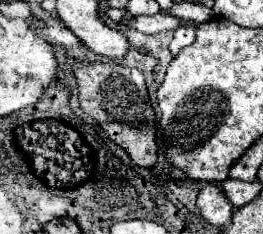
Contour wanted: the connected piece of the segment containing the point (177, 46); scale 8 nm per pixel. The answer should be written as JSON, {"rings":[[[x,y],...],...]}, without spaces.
{"rings":[[[195,26],[193,28],[177,28],[175,30],[175,36],[173,36],[173,42],[171,42],[171,54],[177,56],[181,48],[189,46],[191,44],[191,36],[189,34],[195,34]]]}

